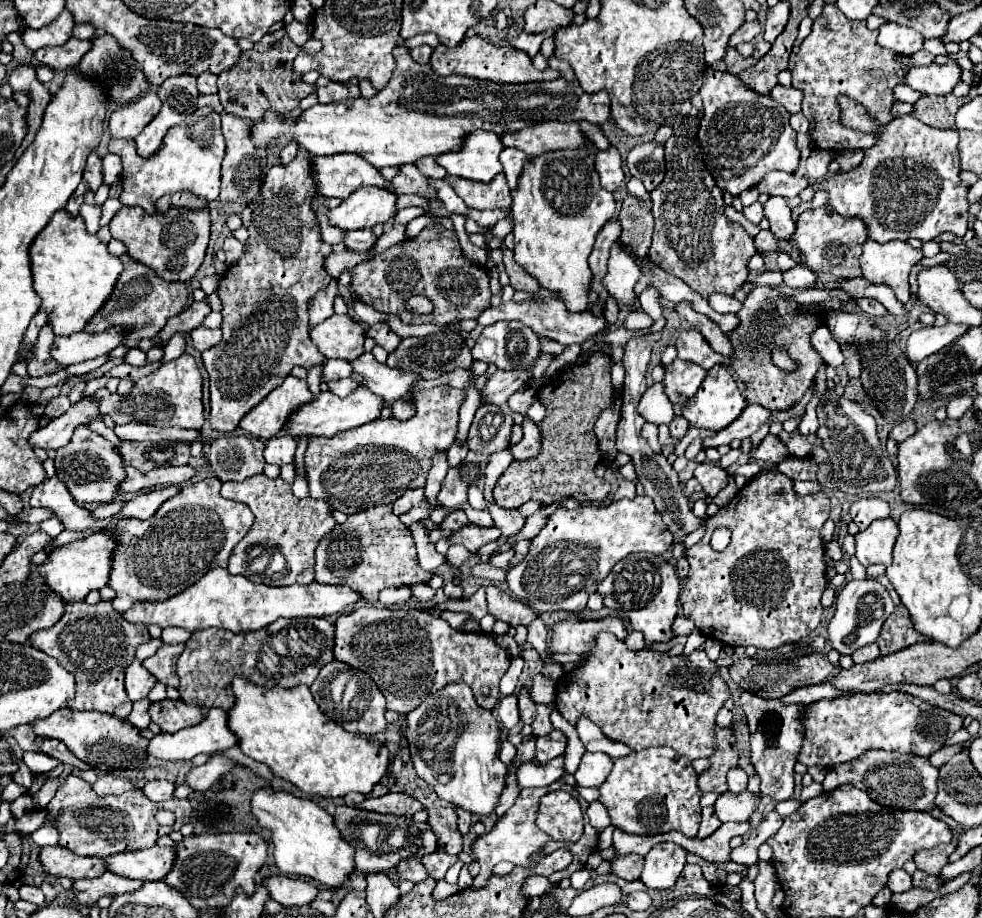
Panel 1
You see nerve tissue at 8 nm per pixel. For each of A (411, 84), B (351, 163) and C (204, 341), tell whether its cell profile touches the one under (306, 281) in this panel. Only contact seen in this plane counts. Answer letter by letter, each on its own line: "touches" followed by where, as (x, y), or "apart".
A: touches (305, 149)
B: touches (314, 178)
C: touches (215, 344)

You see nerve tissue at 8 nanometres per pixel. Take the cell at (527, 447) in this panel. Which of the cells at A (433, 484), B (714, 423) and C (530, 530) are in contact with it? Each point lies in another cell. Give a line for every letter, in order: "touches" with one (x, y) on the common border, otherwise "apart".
A: apart
B: apart
C: apart

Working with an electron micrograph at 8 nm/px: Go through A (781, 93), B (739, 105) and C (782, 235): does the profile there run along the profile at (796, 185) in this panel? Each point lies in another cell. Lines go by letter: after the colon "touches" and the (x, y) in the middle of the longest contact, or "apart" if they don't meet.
A: apart
B: touches (773, 171)
C: touches (779, 196)

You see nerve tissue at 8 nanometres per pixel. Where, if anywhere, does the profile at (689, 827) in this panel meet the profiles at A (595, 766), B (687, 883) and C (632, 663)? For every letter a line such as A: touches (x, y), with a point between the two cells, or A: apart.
A: touches (609, 773)
B: apart
C: touches (667, 746)

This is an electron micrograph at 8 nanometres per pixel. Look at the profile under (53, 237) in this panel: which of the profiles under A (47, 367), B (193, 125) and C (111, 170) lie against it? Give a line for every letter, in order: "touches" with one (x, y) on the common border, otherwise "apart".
A: touches (52, 329)
B: apart
C: apart

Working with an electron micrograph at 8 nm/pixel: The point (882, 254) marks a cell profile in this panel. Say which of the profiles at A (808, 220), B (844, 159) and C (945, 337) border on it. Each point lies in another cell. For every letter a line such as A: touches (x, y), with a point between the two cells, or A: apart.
A: touches (859, 257)
B: apart
C: apart

